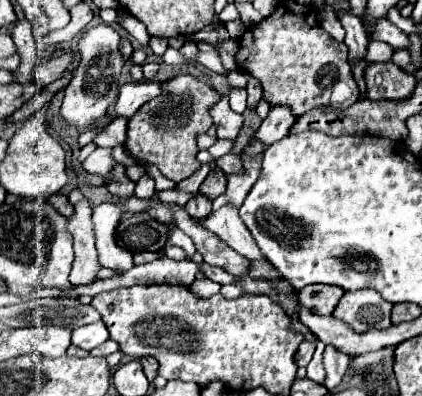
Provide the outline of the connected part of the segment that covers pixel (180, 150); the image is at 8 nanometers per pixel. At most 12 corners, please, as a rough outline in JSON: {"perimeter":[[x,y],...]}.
{"perimeter":[[190,74],[128,118],[124,148],[172,182],[220,94]]}

